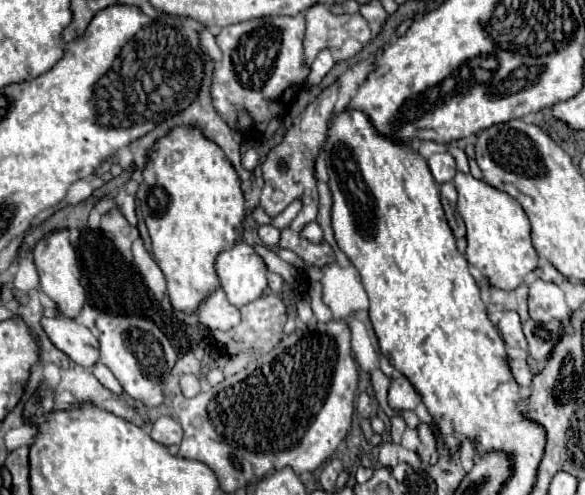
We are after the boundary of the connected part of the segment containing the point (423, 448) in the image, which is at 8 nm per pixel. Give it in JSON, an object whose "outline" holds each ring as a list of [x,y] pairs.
{"outline":[[[419,424],[417,428],[419,434],[419,448],[417,448],[417,456],[425,462],[425,464],[435,464],[437,462],[437,442],[435,436],[431,432],[429,424]]]}

